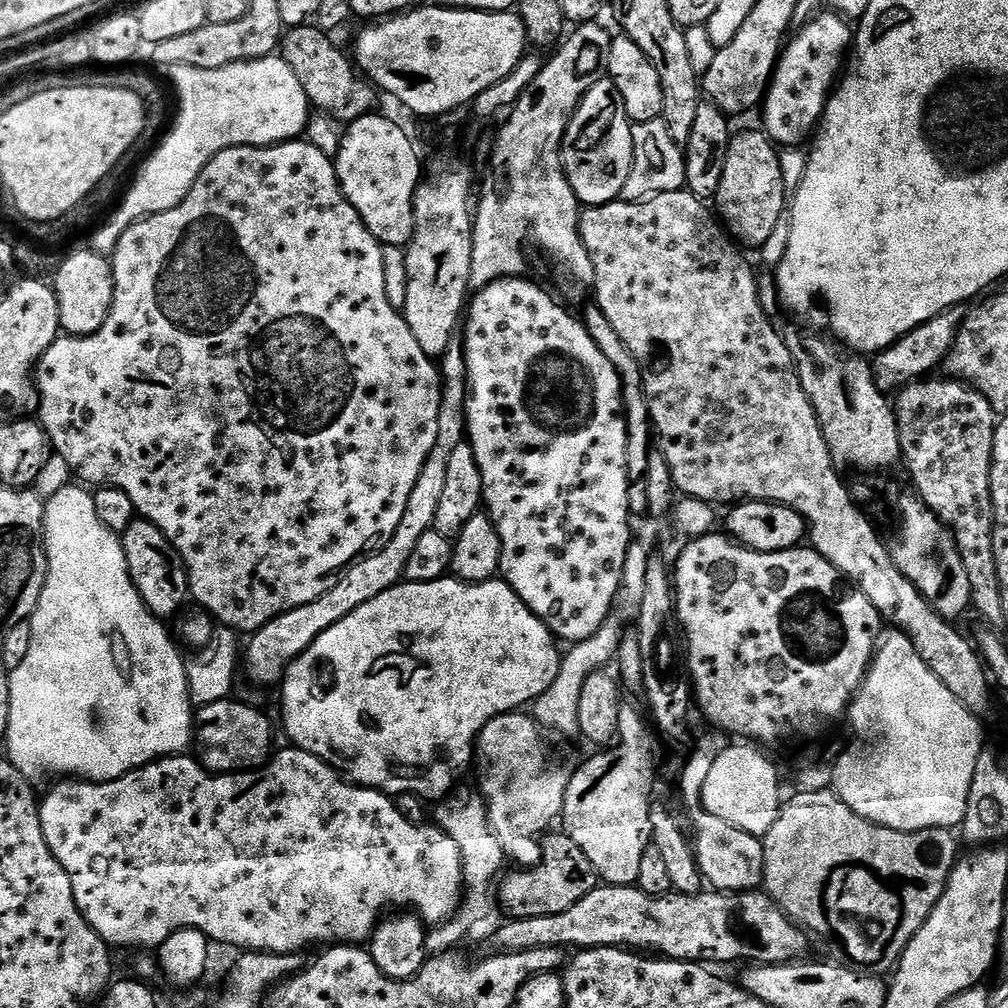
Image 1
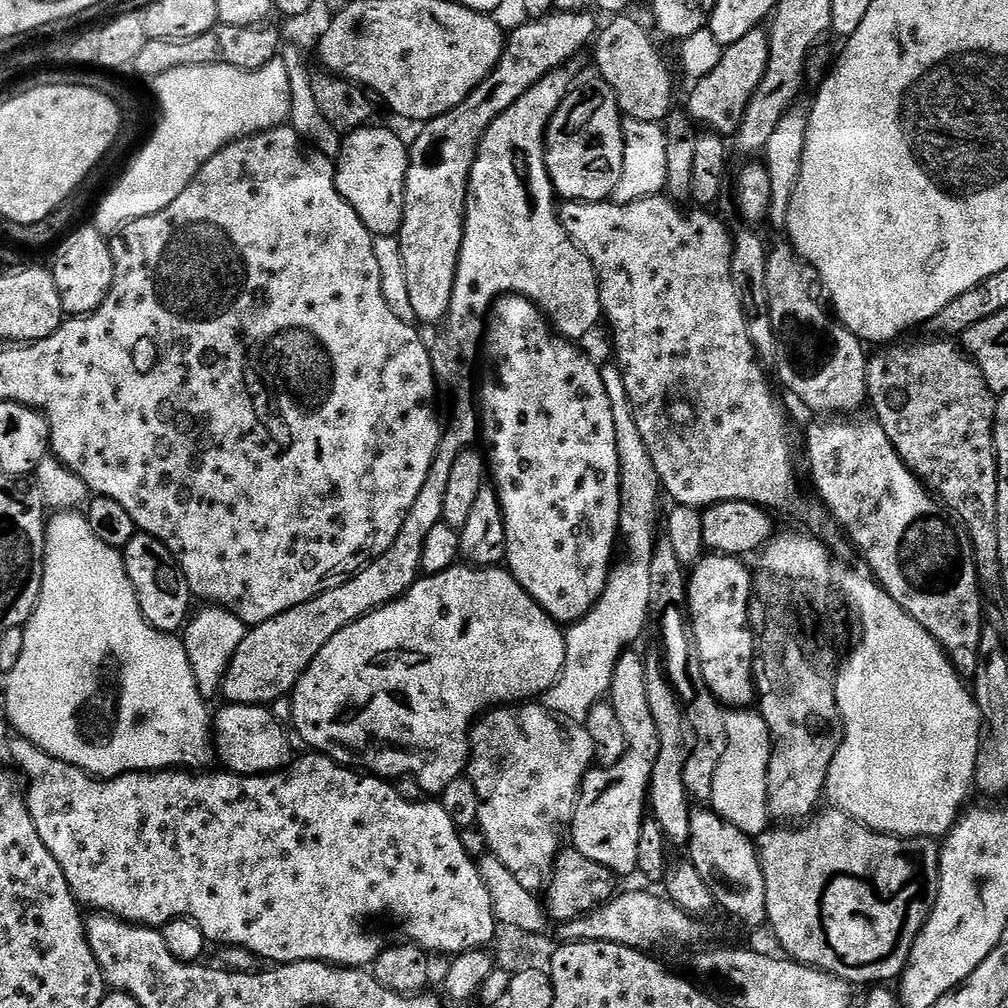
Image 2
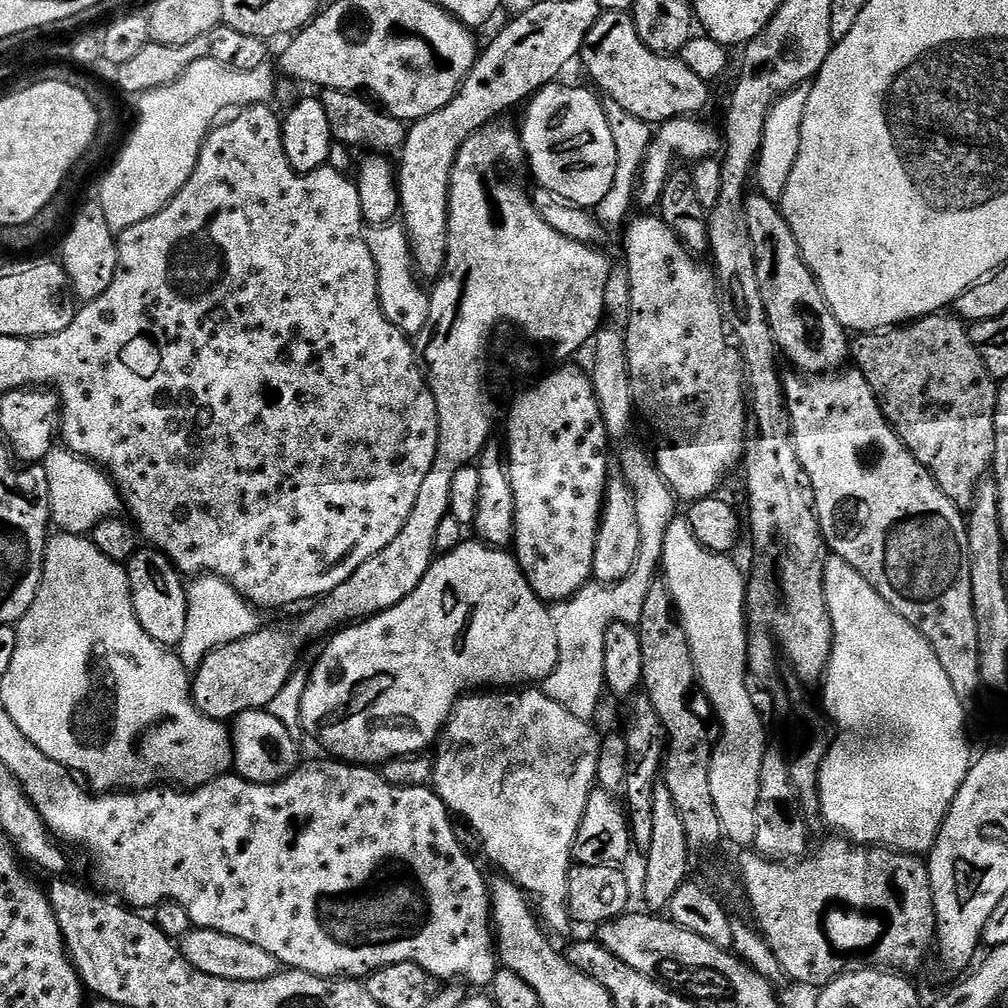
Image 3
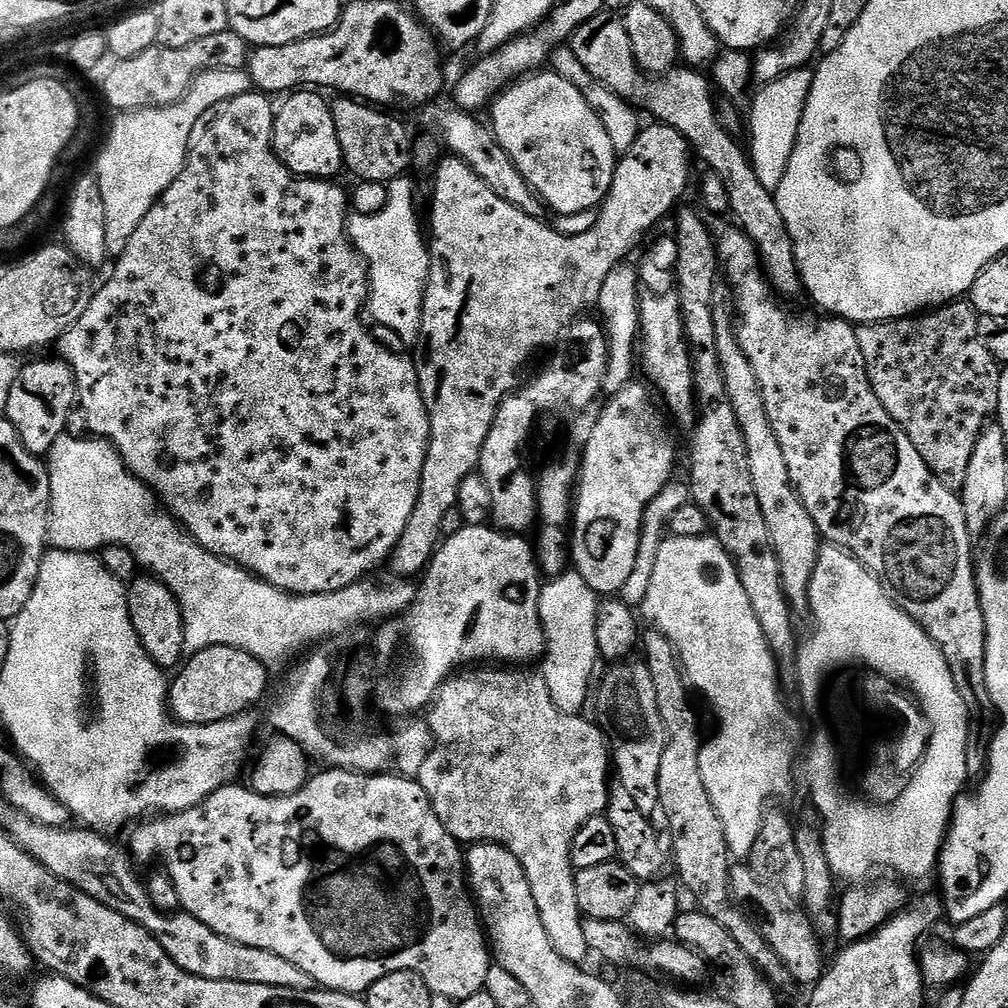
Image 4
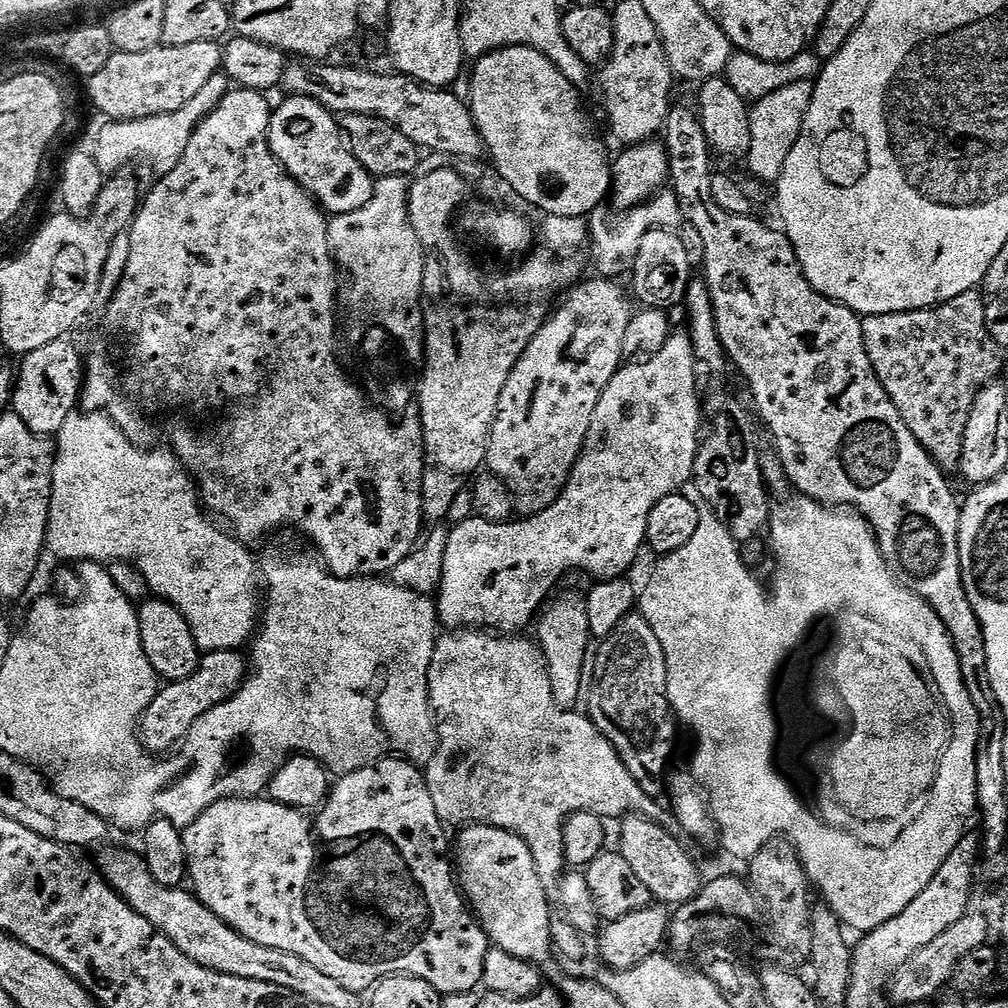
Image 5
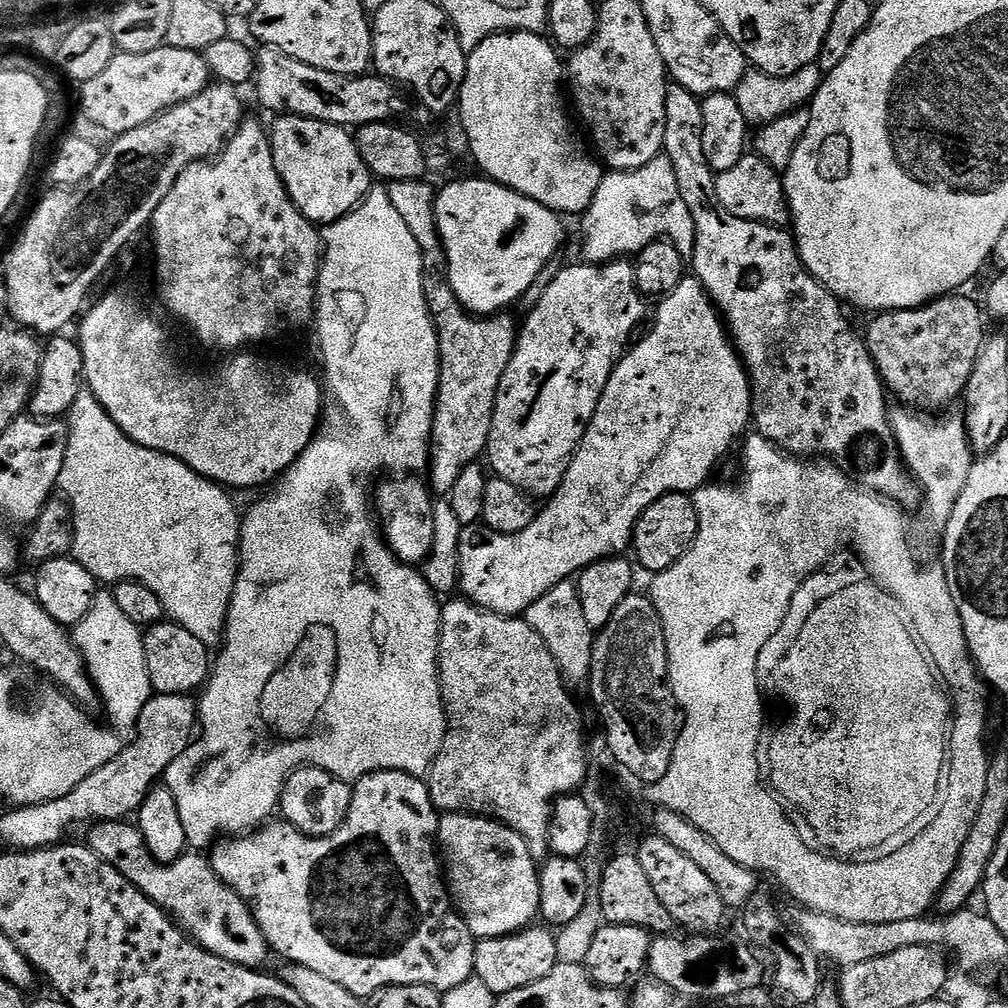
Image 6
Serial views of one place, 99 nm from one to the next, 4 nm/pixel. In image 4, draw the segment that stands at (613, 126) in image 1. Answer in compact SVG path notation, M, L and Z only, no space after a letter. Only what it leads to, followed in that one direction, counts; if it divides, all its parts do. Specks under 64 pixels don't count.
M537 70L507 85L493 99L491 112L490 127L502 150L510 154L522 178L526 178L528 185L551 211L553 208L553 213L565 216L591 212L605 203L603 200L607 198L611 188L613 191L614 181L618 176L618 153L610 142L610 134L606 134L606 126L602 126L600 116L590 106L590 102L586 102L578 86L566 82L566 78L554 71Z

